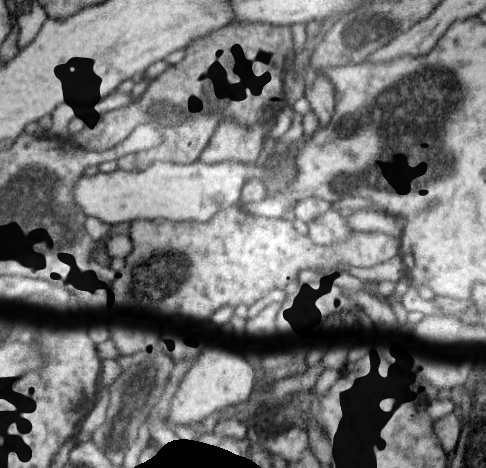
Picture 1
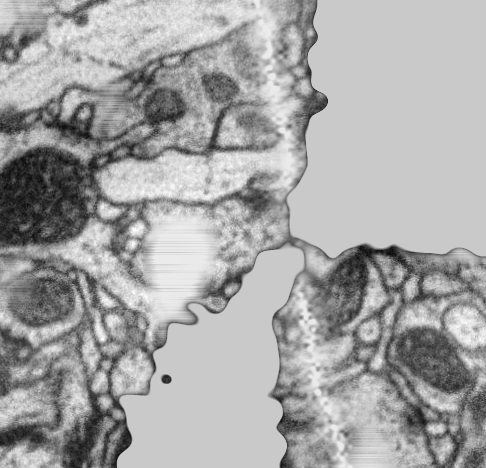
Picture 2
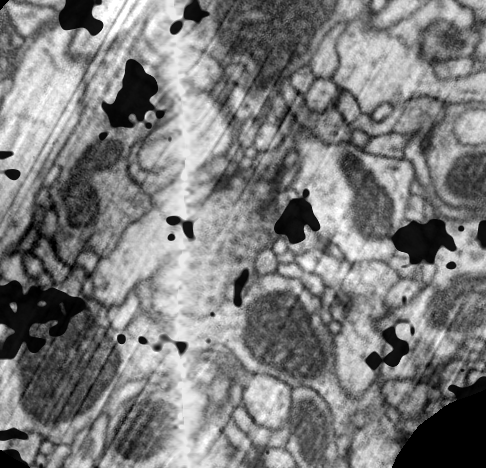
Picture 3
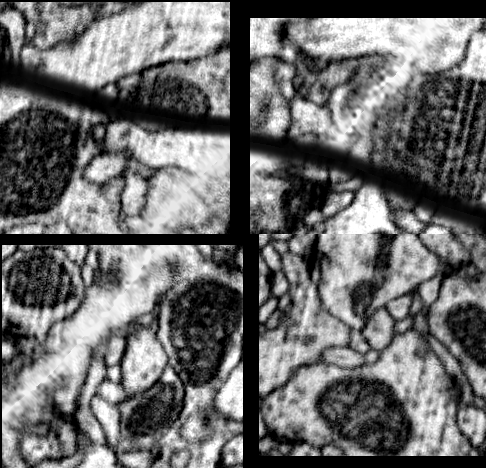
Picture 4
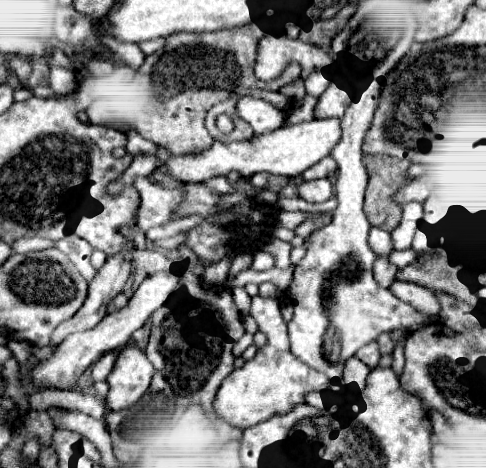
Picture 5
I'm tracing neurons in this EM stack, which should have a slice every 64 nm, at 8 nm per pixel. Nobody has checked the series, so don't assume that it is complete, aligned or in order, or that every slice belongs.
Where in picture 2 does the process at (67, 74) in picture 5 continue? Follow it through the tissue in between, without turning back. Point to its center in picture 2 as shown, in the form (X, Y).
(75, 98)

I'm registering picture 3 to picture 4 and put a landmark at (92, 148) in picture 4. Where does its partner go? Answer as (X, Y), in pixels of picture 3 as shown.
(101, 299)

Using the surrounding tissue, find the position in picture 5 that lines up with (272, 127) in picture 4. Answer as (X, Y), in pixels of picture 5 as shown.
(281, 72)

